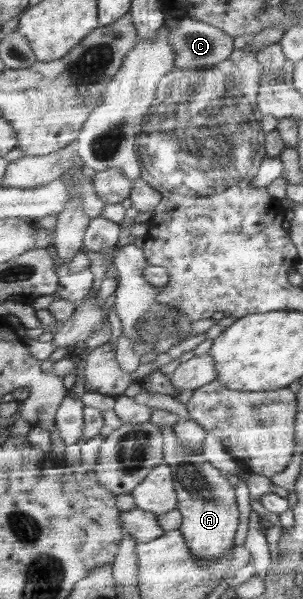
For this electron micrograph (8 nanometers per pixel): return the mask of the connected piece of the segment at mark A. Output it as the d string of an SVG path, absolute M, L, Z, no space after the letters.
M209 462L176 465L177 509L183 516L180 530L192 554L207 563L213 563L227 553L232 546L238 528L238 506L234 498L234 488L227 475Z

